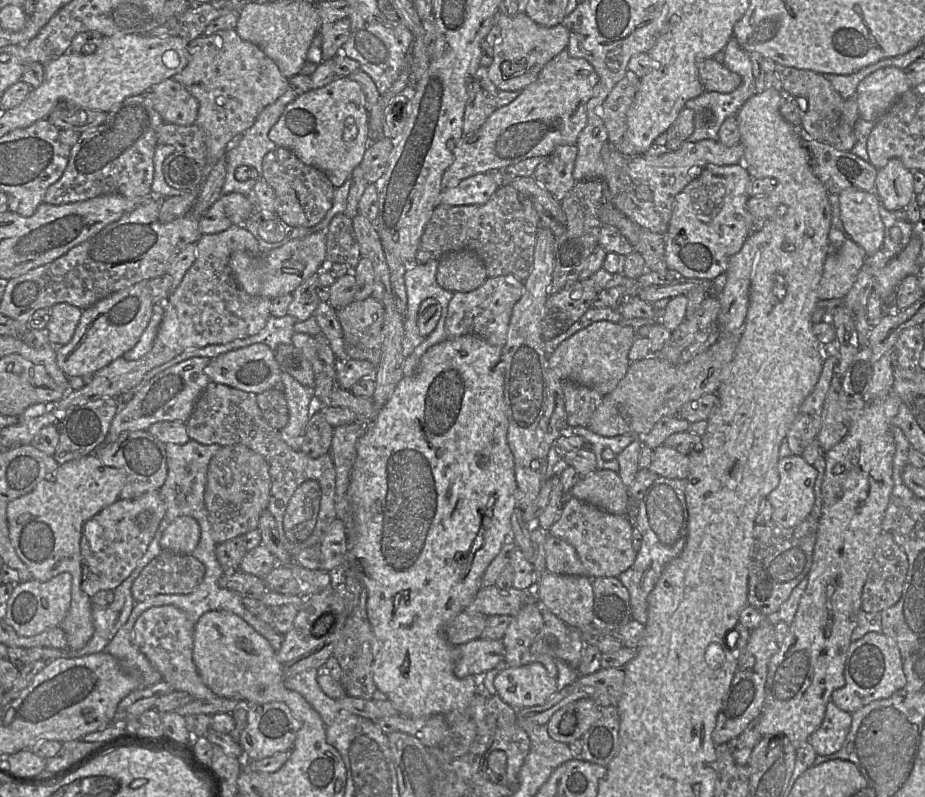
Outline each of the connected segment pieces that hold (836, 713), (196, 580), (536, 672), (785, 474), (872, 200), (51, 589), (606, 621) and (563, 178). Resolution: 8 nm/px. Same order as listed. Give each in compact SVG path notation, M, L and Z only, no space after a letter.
M833 702L826 706L820 727L808 738L817 755L824 756L839 751L847 737L852 723L851 713L842 711Z
M162 551L131 586L135 603L158 594L187 595L202 582L205 566L192 555Z
M539 662L509 667L494 679L496 694L515 710L539 706L558 691L557 680Z
M793 454L779 459L778 472L779 484L767 496L772 505L771 522L783 528L792 528L803 522L812 512L815 504L814 485L818 472L802 455Z
M849 188L838 197L846 236L858 244L867 256L874 255L883 246L885 232L876 192Z
M60 573L47 582L31 579L15 585L7 603L2 607L3 618L17 634L35 636L43 631L59 626L63 621L71 601L72 576Z
M617 577L592 579L594 595L593 627L603 634L615 631L631 619L630 595Z
M576 144L560 145L536 167L533 178L561 202L575 185Z

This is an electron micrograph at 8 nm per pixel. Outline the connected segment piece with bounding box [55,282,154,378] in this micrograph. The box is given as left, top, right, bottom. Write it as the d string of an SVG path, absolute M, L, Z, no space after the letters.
M146 282L114 293L83 310L71 341L56 348L56 362L66 377L93 375L122 357L139 341L152 315L154 302Z

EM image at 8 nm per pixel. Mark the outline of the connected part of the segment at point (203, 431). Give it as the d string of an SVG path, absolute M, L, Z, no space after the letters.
M209 382L185 424L189 438L202 445L243 445L263 456L268 463L271 479L268 511L275 520L283 546L296 558L302 549L320 544L330 524L337 518L336 471L330 453L312 459L302 451L292 450L283 442L279 431L272 428L264 418L257 405L256 394L214 382Z

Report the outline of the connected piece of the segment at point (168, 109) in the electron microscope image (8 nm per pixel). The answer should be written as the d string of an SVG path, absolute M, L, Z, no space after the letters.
M173 78L152 86L146 92L151 93L153 107L160 114L163 123L182 126L195 124L199 103Z

